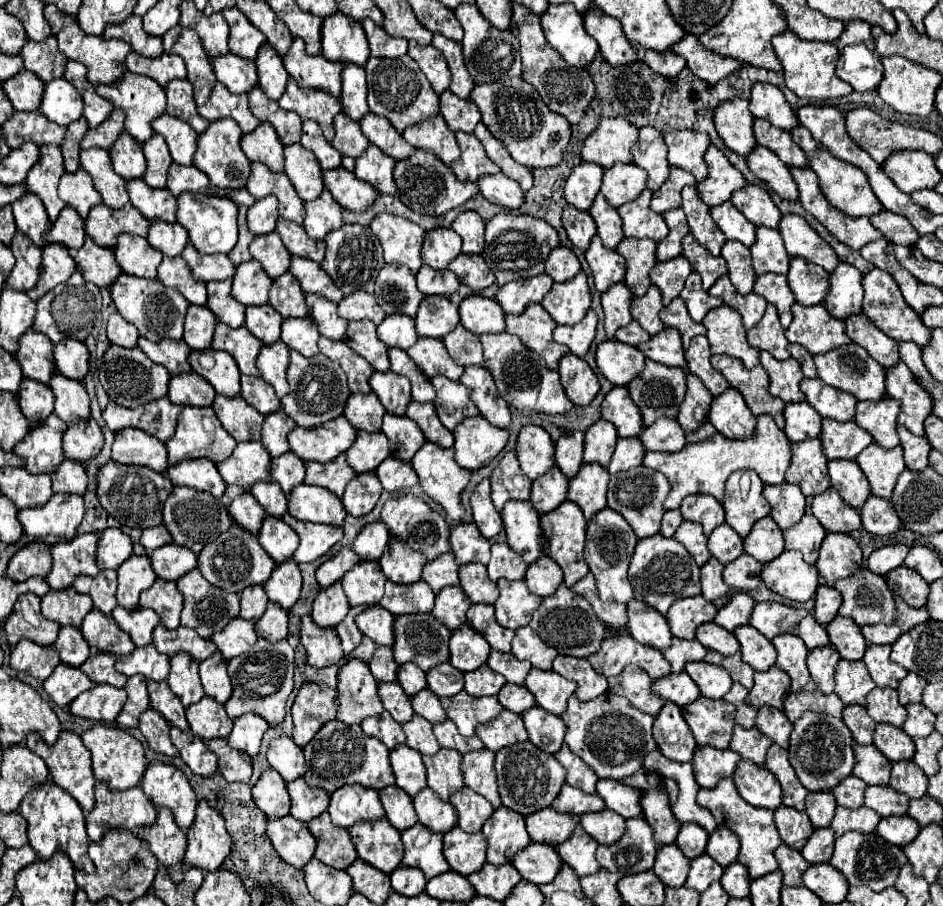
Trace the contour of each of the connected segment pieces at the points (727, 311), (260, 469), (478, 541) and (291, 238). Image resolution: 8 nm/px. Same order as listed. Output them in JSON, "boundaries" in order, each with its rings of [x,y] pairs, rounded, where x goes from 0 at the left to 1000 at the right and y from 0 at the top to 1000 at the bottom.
{"boundaries":[[[[762,338],[750,344],[750,349],[745,351],[745,360],[750,362],[750,373],[756,391],[784,395],[792,408],[805,402],[805,386],[794,382],[786,349],[777,340]]],[[[253,488],[247,501],[230,514],[241,534],[264,541],[275,530],[285,530],[287,503],[277,488]]],[[[493,576],[483,578],[478,585],[476,600],[478,600],[478,609],[483,614],[483,620],[487,625],[497,623],[497,620],[516,623],[516,618],[519,618],[521,598],[510,592],[510,587],[506,585],[504,578],[493,578]]],[[[302,241],[294,243],[294,256],[300,265],[300,269],[306,274],[309,283],[328,285],[332,289],[343,289],[345,285],[345,267],[343,265],[330,265],[321,249],[315,249],[313,245],[306,245]]]]}

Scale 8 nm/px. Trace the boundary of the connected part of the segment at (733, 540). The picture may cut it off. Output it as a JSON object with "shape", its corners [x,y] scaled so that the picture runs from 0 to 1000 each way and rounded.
{"shape":[[[773,578],[760,581],[752,592],[752,609],[767,623],[784,616],[788,611],[788,596],[775,585]]]}

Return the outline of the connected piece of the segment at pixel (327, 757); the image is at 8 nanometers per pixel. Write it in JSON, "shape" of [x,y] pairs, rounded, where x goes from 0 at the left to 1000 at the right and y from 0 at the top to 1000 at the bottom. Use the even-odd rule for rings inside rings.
{"shape":[[[351,795],[347,797],[332,817],[321,826],[326,839],[323,863],[340,870],[345,874],[355,874],[366,865],[385,865],[396,872],[404,872],[413,865],[419,865],[419,857],[413,843],[413,826],[406,823],[400,815],[389,812],[383,801],[368,801],[364,797]]]}

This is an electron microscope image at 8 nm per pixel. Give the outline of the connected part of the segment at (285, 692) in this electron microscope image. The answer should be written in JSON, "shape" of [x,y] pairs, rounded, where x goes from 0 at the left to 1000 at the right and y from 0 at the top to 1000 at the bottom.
{"shape":[[[275,704],[264,722],[256,722],[243,728],[241,737],[247,753],[247,766],[239,775],[241,790],[249,795],[266,786],[283,795],[285,801],[296,801],[302,795],[302,779],[304,779],[306,766],[311,764],[311,744],[313,744],[313,724],[304,706],[296,711],[287,711]]]}

